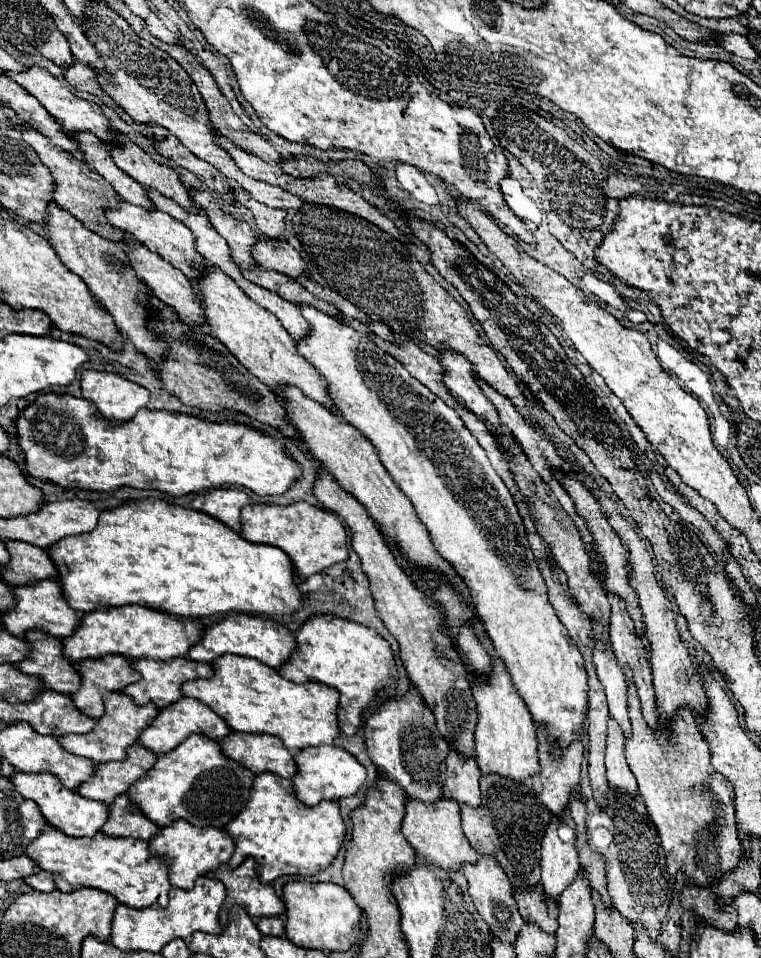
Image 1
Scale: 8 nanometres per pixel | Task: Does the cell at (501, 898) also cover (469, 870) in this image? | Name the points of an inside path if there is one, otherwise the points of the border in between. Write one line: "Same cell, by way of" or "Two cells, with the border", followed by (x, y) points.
Same cell, by way of (494, 892)

